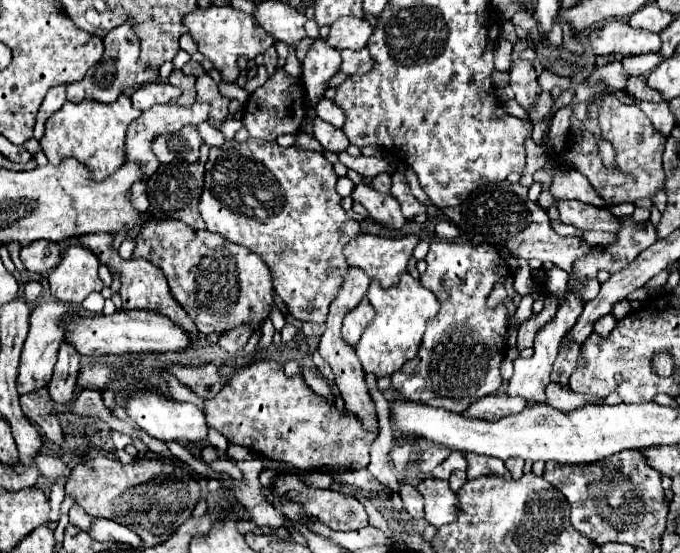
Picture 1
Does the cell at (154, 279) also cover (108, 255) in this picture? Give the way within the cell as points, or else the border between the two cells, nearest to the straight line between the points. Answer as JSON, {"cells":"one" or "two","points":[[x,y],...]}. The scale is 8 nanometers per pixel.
{"cells":"one","points":[[131,272]]}

